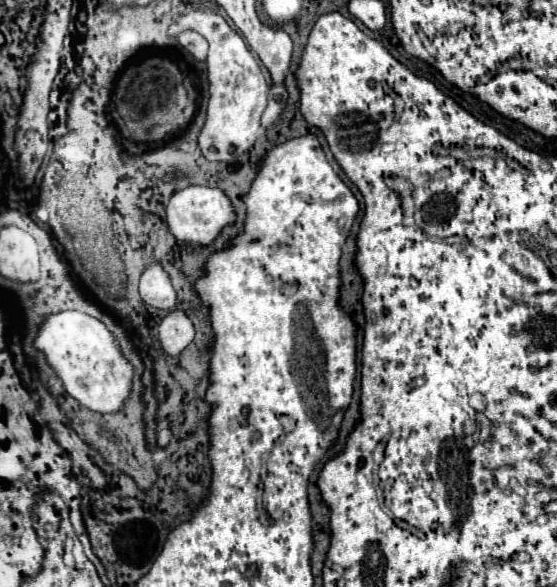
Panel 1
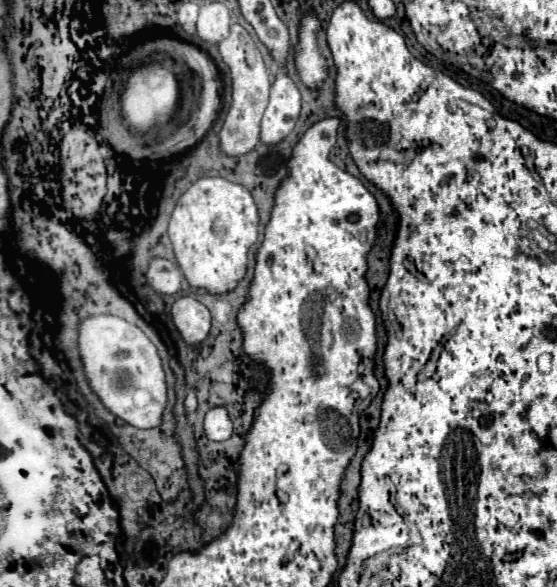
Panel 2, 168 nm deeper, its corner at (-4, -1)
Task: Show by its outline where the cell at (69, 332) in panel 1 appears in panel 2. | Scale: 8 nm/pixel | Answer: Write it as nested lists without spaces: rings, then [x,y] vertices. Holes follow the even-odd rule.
[[[96,315],[80,321],[80,355],[90,387],[98,393],[102,403],[126,423],[138,429],[154,429],[162,425],[162,415],[168,403],[166,373],[156,345],[134,323]]]

